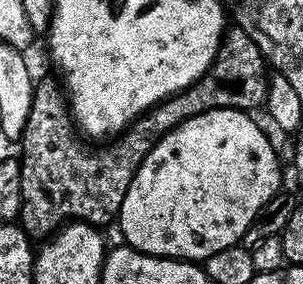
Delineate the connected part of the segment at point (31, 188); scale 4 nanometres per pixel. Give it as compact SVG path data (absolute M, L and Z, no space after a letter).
M240 27L230 28L222 40L216 61L204 77L182 93L148 109L116 139L98 144L101 145L98 149L93 146L96 144L86 143L79 136L62 82L56 76L45 77L42 81L40 78L33 86L31 111L19 142L23 183L21 228L30 238L45 239L68 222L85 222L96 227L104 227L108 221L116 222L123 207L123 195L127 195L135 171L143 159L147 159L154 143L179 127L179 123L207 111L260 110L265 104L269 75L265 56L259 47L255 47L251 35Z

